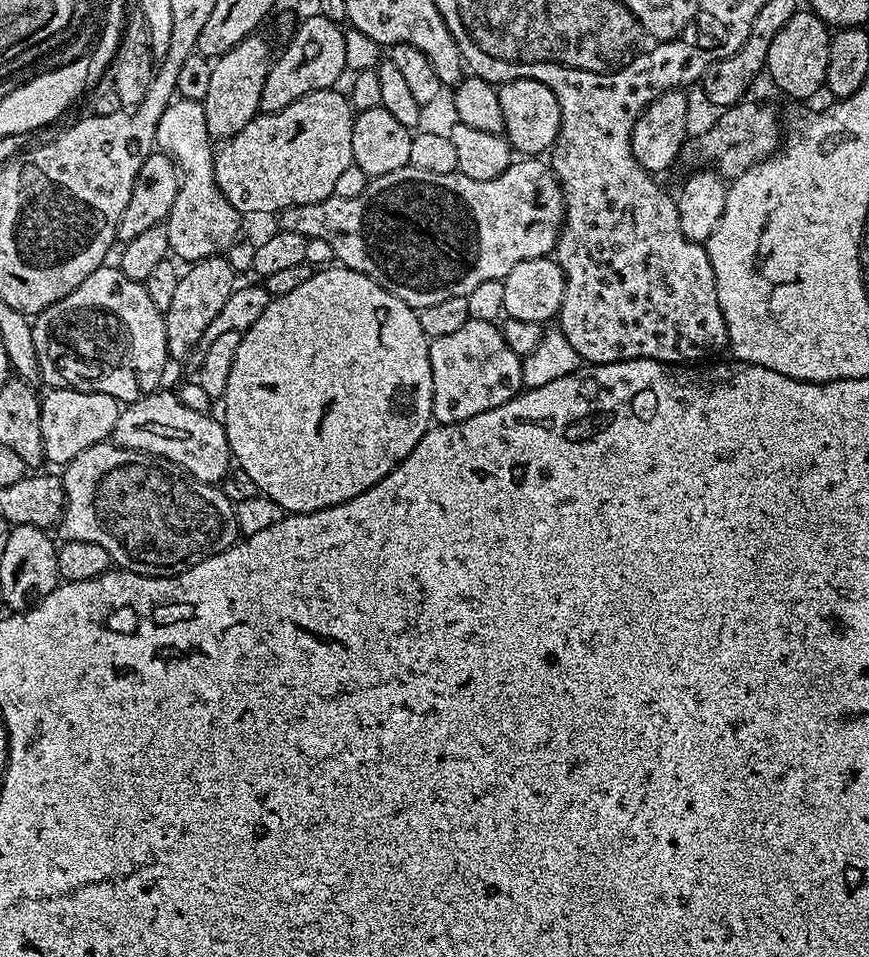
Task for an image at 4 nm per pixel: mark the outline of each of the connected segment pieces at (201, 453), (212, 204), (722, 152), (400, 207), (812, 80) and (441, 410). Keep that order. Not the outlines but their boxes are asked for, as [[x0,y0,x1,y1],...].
[[111,390,230,485],[156,98,242,262],[700,98,782,182],[279,158,564,310],[766,10,830,100],[428,320,524,425]]

